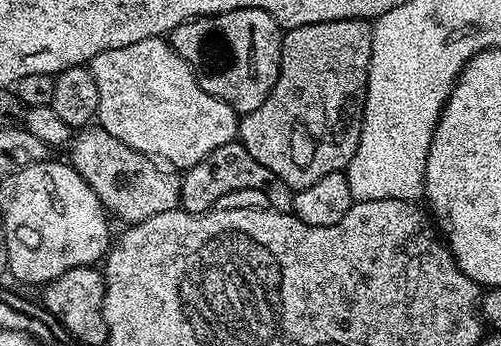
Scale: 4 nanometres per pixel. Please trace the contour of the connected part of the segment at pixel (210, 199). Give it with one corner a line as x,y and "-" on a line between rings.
235,141
228,145
220,145
220,149
212,149
204,161
196,165
185,168
181,176
182,188
180,189
181,210
193,215
203,215
205,211
215,210
219,206
221,199
226,199
229,195
234,195
237,191
259,191
267,199
269,210
285,211
287,213
294,210
294,191
272,169
260,165
248,149
244,149
241,141

